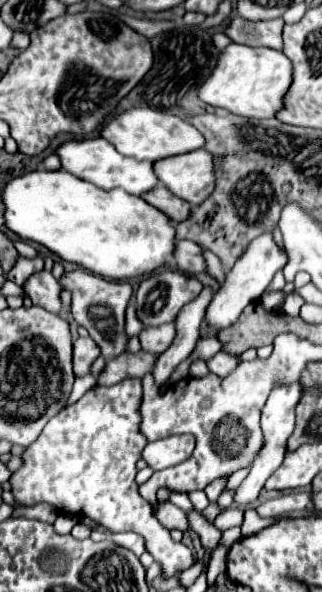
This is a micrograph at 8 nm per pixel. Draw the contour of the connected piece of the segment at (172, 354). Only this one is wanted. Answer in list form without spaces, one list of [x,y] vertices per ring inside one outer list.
[[[203,288],[203,292],[179,312],[175,320],[177,336],[173,344],[159,356],[159,362],[155,364],[153,370],[155,386],[163,386],[169,380],[173,368],[195,350],[195,344],[199,340],[199,324],[205,316],[209,302],[211,302],[211,288]]]

